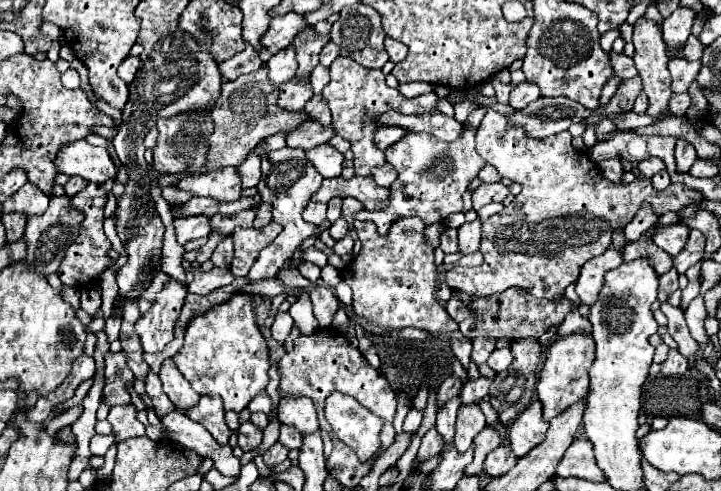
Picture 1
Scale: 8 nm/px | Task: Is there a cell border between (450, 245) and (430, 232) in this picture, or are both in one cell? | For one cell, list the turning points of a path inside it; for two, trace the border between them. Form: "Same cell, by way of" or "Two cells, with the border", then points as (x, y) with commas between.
Two cells, with the border (439, 247), (442, 232), (444, 232), (444, 230), (447, 227)

